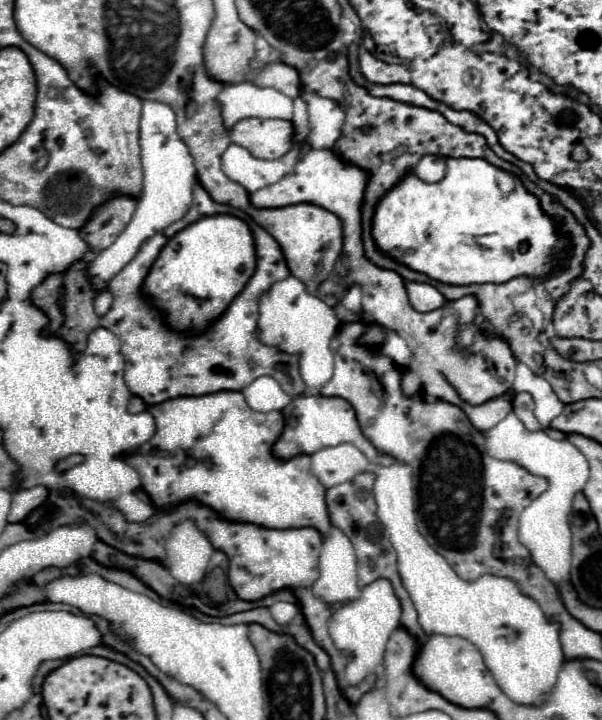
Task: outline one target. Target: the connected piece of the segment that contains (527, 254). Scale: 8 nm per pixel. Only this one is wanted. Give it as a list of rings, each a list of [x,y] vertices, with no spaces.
[[[448,158],[446,160],[448,164],[448,170],[446,170],[446,176],[440,180],[440,182],[434,182],[434,184],[428,184],[428,182],[422,182],[416,174],[408,174],[404,180],[400,180],[380,202],[378,202],[378,208],[374,212],[374,222],[372,222],[372,236],[378,244],[378,248],[382,252],[386,252],[388,256],[400,260],[402,264],[406,264],[408,268],[416,270],[416,272],[422,272],[426,274],[428,278],[432,280],[438,280],[438,282],[444,282],[444,284],[484,284],[484,282],[494,282],[494,284],[502,284],[502,282],[508,282],[512,278],[518,278],[518,276],[536,276],[536,278],[546,278],[550,274],[556,274],[562,260],[564,260],[564,252],[566,248],[570,246],[570,236],[568,234],[562,234],[558,232],[560,230],[560,224],[548,216],[542,206],[540,206],[540,200],[530,194],[524,184],[518,180],[516,182],[516,190],[510,194],[510,196],[502,196],[498,184],[496,184],[496,166],[492,166],[490,162],[482,160],[482,158]]]

